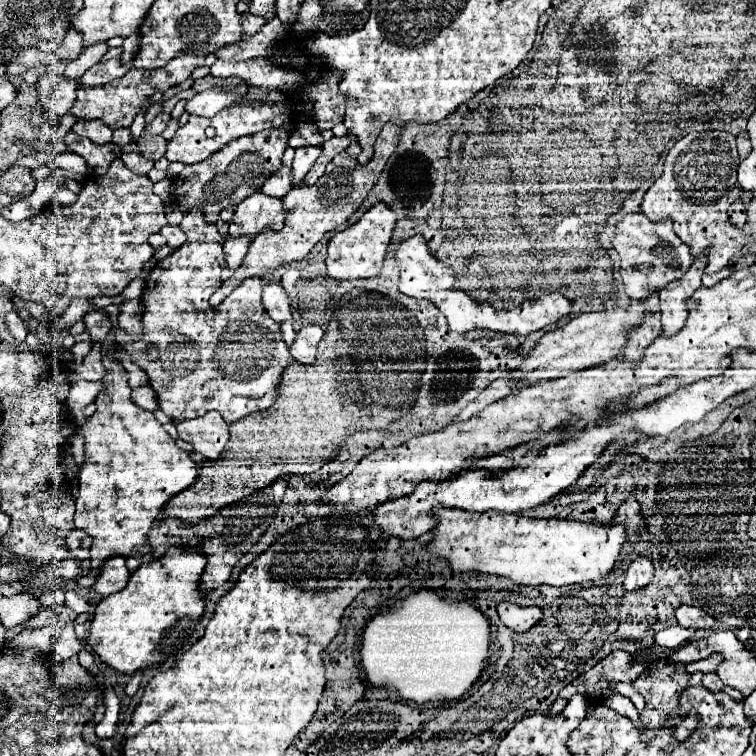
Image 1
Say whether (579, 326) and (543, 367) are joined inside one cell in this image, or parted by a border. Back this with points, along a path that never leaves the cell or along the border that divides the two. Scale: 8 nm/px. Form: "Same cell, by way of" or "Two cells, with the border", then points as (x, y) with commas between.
Same cell, by way of (563, 350)

